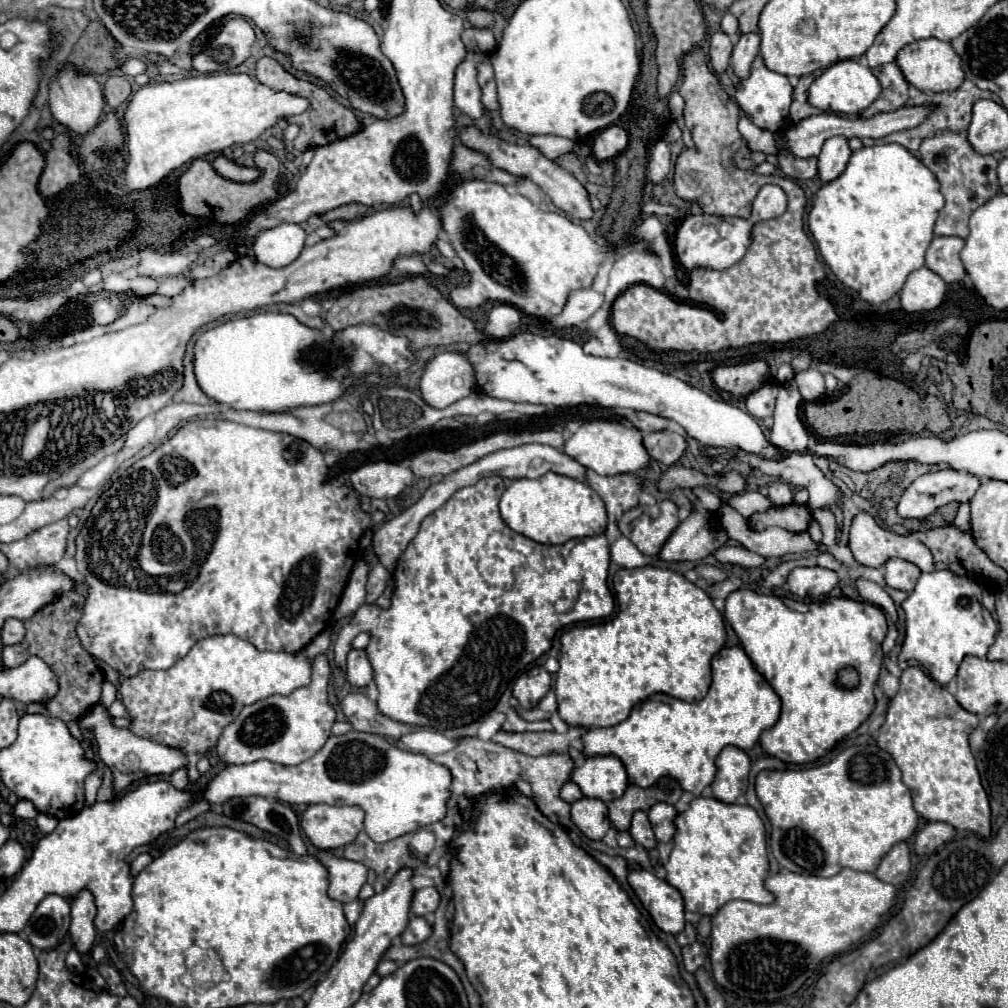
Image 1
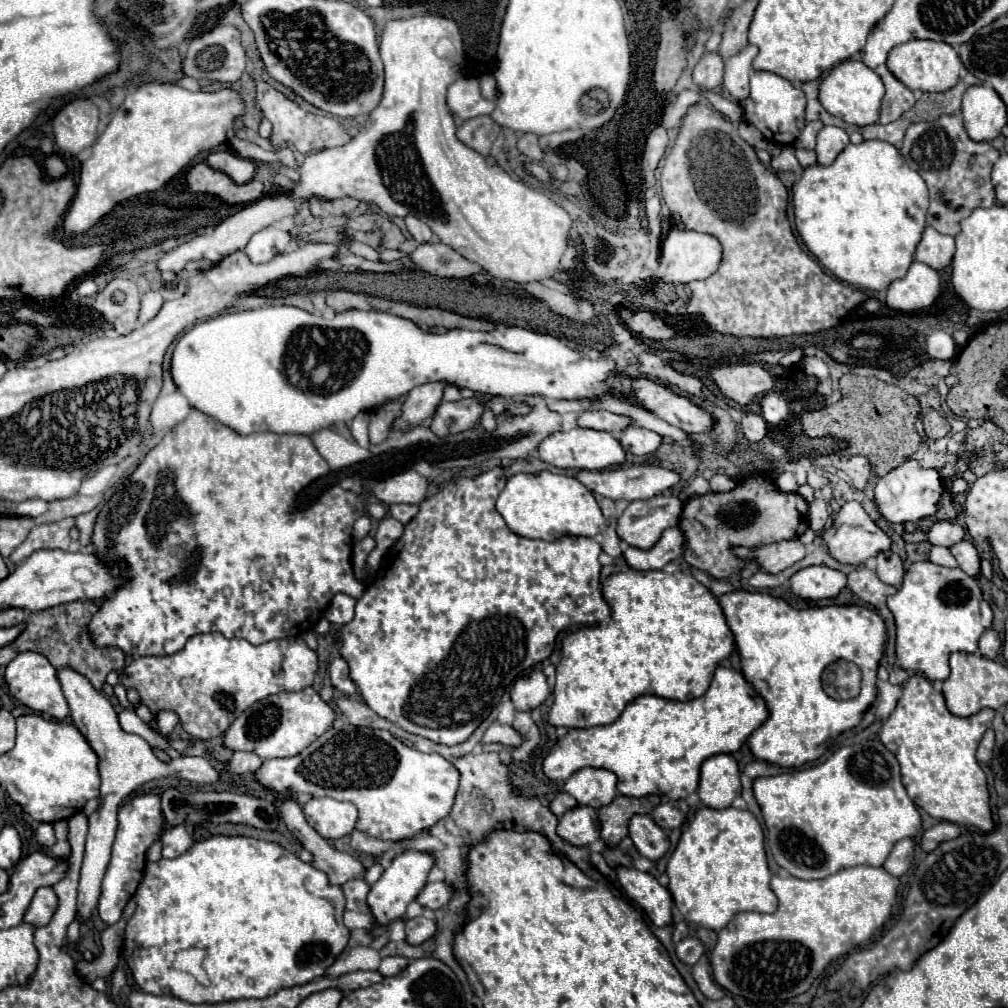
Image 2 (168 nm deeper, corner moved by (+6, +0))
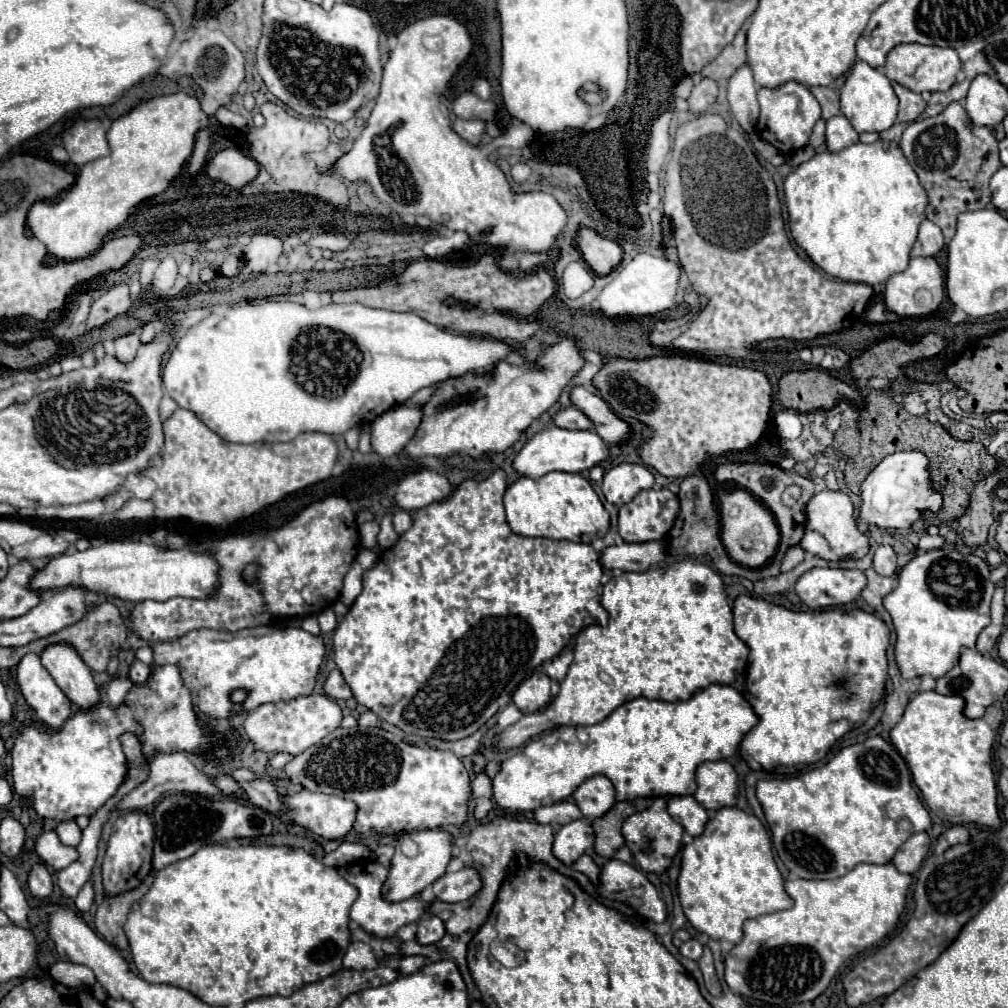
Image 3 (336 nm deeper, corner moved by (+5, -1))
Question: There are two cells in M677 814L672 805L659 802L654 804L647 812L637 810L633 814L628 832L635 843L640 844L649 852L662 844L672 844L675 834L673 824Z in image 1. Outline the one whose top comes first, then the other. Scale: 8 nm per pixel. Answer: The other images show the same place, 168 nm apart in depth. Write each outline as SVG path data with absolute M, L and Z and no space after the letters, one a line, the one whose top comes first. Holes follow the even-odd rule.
M663 802L656 803L648 809L648 819L650 825L652 825L658 847L666 844L666 842L668 842L668 845L672 844L675 834L673 821L676 814L677 810L674 806Z
M642 810L634 812L628 832L635 843L640 844L649 852L652 852L653 848L658 848L647 812Z

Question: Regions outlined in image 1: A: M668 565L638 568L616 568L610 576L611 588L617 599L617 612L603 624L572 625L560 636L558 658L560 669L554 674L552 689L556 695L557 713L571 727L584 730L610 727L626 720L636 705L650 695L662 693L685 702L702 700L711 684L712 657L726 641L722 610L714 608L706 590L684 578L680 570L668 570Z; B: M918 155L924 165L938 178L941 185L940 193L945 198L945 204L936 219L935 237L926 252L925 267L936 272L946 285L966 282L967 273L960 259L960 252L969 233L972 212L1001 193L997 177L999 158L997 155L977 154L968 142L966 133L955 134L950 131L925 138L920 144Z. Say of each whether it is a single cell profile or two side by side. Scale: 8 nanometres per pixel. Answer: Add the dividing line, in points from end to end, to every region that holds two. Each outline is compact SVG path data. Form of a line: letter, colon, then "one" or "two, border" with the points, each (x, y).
A: one
B: two, border (935, 236), (956, 235), (964, 239)

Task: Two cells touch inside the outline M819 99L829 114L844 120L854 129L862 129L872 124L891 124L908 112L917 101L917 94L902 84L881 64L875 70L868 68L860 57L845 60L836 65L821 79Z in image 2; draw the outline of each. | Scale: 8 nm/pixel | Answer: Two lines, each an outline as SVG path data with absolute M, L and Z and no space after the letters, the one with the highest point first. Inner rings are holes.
M856 57L836 65L823 76L819 86L819 99L829 114L844 120L852 128L860 130L864 126L879 123L885 92L880 76L868 68L860 57Z
M881 64L874 72L880 76L886 89L881 106L879 124L891 124L914 107L917 101L917 94L908 89L905 84L902 84L888 70L887 65Z

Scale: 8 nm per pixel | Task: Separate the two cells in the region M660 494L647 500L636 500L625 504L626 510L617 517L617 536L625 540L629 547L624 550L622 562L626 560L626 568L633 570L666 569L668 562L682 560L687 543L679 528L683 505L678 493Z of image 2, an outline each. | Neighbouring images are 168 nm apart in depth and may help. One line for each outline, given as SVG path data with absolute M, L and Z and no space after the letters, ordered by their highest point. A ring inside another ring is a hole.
M675 493L674 496L668 496L671 494L660 494L647 500L636 500L625 504L626 510L622 512L622 516L619 514L616 516L618 521L617 536L625 540L629 546L635 546L641 550L653 548L667 528L679 527L683 505L678 493Z
M679 527L667 528L662 537L649 550L641 550L629 546L623 552L622 562L626 560L626 568L633 570L666 569L668 562L682 560L687 543Z

